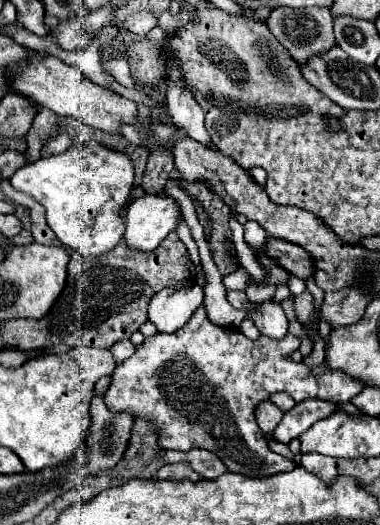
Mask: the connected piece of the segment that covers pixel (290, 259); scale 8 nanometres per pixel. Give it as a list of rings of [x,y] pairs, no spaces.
[[[269,239],[265,245],[265,251],[271,257],[279,259],[279,263],[295,277],[299,277],[303,281],[313,277],[313,259],[309,259],[309,255],[307,255],[307,251],[303,251],[303,247],[297,247],[283,239]]]

